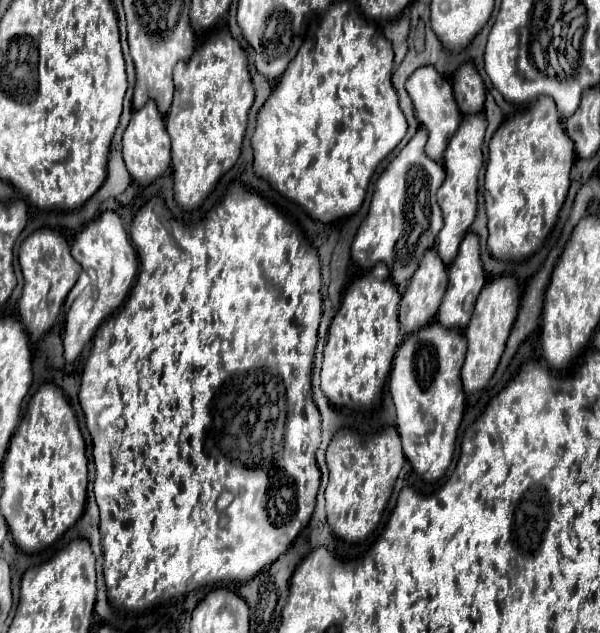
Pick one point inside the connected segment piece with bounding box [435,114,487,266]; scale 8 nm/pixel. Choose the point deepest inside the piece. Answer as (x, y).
(463, 158)

